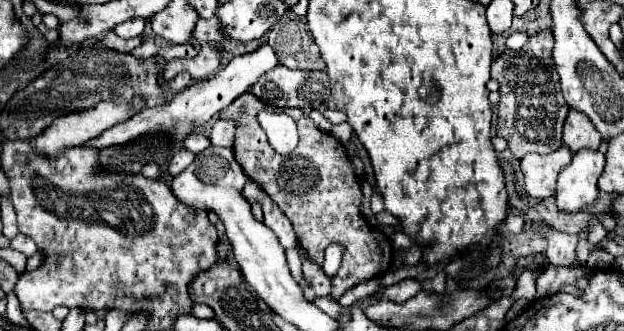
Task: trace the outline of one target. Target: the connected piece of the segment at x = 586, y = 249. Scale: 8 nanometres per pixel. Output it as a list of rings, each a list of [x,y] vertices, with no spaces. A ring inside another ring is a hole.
[[[580,232],[580,242],[578,242],[578,248],[576,248],[576,262],[584,264],[586,258],[588,258],[588,254],[590,254],[590,248],[594,250],[596,246],[592,246],[592,244],[586,242],[586,232]]]

